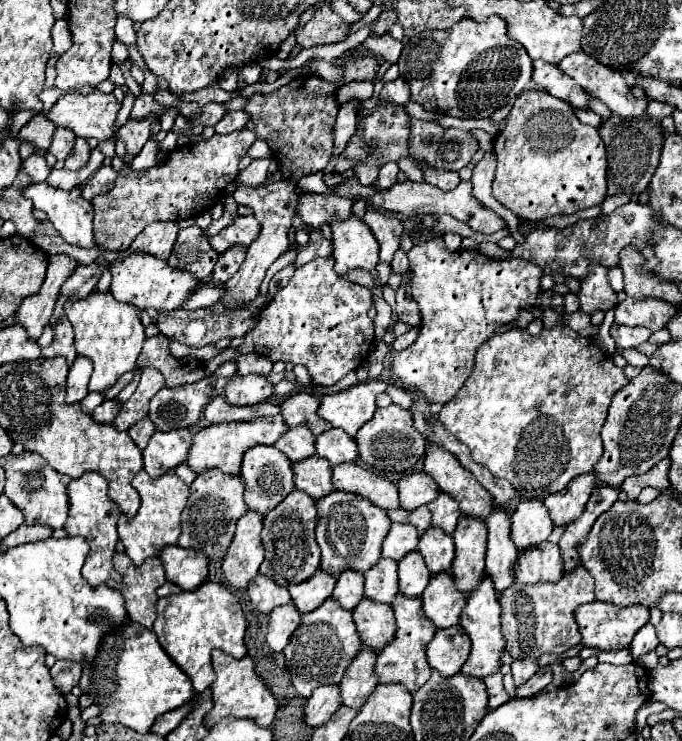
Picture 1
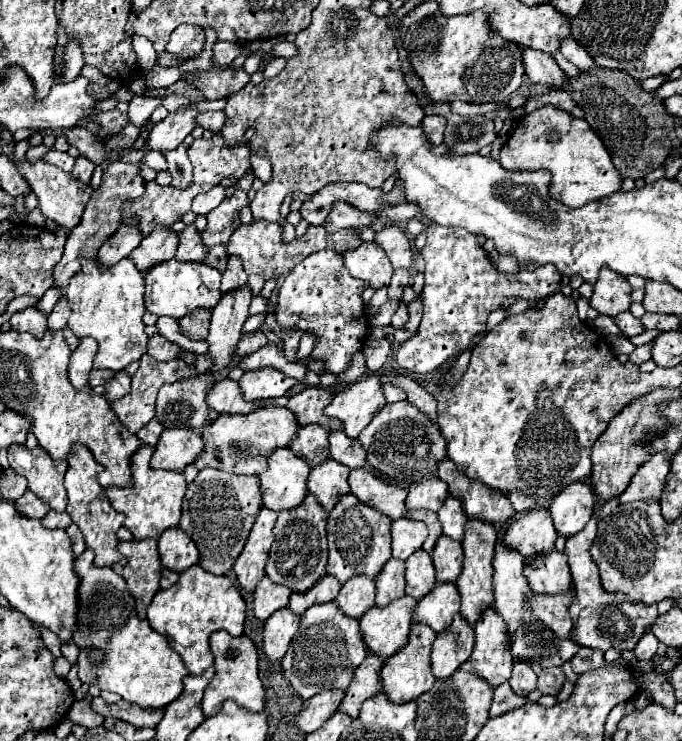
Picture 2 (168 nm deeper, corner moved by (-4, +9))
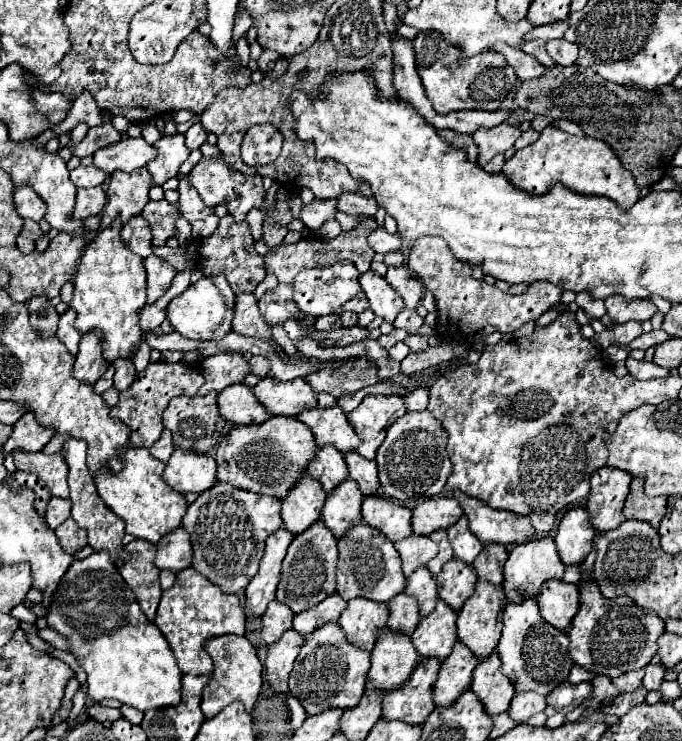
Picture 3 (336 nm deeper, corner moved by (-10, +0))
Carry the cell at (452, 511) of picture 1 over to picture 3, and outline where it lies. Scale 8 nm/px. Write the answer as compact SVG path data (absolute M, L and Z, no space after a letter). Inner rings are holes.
M461 516L457 524L447 528L447 532L449 532L449 540L453 546L455 558L471 564L475 560L475 556L483 550L483 542L479 542L479 538L475 538L475 534L469 532L465 516Z

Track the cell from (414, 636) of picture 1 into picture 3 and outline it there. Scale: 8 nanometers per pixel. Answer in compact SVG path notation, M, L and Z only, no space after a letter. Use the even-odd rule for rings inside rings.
M419 658L419 666L411 672L411 678L403 686L387 692L387 696L383 698L383 718L423 724L435 708L433 688L437 672L437 658Z

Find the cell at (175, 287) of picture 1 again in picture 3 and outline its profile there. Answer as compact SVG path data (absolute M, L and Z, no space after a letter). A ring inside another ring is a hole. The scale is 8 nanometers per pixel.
M203 276L167 304L165 316L179 334L191 340L219 340L231 330L233 304L235 304L235 292L231 290L231 286L223 276L213 278Z

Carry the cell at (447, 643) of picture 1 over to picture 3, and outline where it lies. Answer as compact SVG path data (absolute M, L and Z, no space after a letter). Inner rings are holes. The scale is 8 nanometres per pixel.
M455 642L453 652L441 662L439 678L435 682L435 704L449 706L459 698L463 690L471 684L471 672L477 666L475 654L463 646L463 642Z

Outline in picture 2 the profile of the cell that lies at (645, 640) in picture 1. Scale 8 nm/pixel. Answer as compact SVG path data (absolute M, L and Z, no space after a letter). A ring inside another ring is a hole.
M645 633L641 637L641 641L637 643L637 649L635 649L635 657L639 661L651 661L655 657L655 651L657 651L657 639L653 637L653 633Z

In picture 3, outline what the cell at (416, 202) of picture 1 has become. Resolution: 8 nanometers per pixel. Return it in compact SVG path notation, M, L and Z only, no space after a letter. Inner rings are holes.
M313 200L311 204L303 206L301 220L309 230L321 228L327 220L333 220L337 214L337 200Z

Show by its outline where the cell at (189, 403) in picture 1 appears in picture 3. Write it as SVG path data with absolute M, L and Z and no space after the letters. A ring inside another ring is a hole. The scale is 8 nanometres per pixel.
M209 392L203 398L199 398L199 396L177 396L177 398L173 398L169 402L167 410L163 412L163 424L167 430L171 430L175 448L207 454L217 444L217 438L221 436L225 420L217 412L217 394Z

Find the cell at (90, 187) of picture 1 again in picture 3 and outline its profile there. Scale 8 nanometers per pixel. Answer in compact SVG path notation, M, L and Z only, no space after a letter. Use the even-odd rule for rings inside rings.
M147 168L135 172L113 172L107 186L107 206L101 214L101 228L109 226L115 218L121 218L123 224L133 216L143 212L143 206L149 202L151 174Z

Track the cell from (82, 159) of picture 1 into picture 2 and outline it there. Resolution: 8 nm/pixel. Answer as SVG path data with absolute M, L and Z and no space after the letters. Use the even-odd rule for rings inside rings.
M77 157L77 161L75 161L75 167L73 167L71 175L73 175L77 181L81 181L81 183L89 185L93 171L95 171L95 165L91 165L91 161L85 161L85 159Z

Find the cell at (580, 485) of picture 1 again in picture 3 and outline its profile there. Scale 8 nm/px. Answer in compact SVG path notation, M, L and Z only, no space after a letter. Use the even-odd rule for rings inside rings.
M577 506L565 512L559 522L555 544L565 564L581 564L593 548L595 528L591 526L591 514L587 508Z

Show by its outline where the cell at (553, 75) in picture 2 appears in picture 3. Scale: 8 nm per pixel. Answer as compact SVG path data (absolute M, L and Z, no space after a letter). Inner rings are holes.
M499 42L499 44L491 46L491 50L501 52L501 54L505 56L505 60L515 68L515 72L517 72L517 76L519 76L521 80L539 78L539 76L543 76L543 74L547 72L547 68L545 68L541 62L537 62L533 56L525 54L525 52L519 50L519 48L511 48L511 46L507 46L505 42Z

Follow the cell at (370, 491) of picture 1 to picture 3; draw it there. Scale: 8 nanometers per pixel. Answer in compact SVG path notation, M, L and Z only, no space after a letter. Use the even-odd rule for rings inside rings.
M375 494L371 498L363 498L361 514L369 526L379 528L393 542L413 532L411 530L411 510L391 502L389 498L381 498Z

